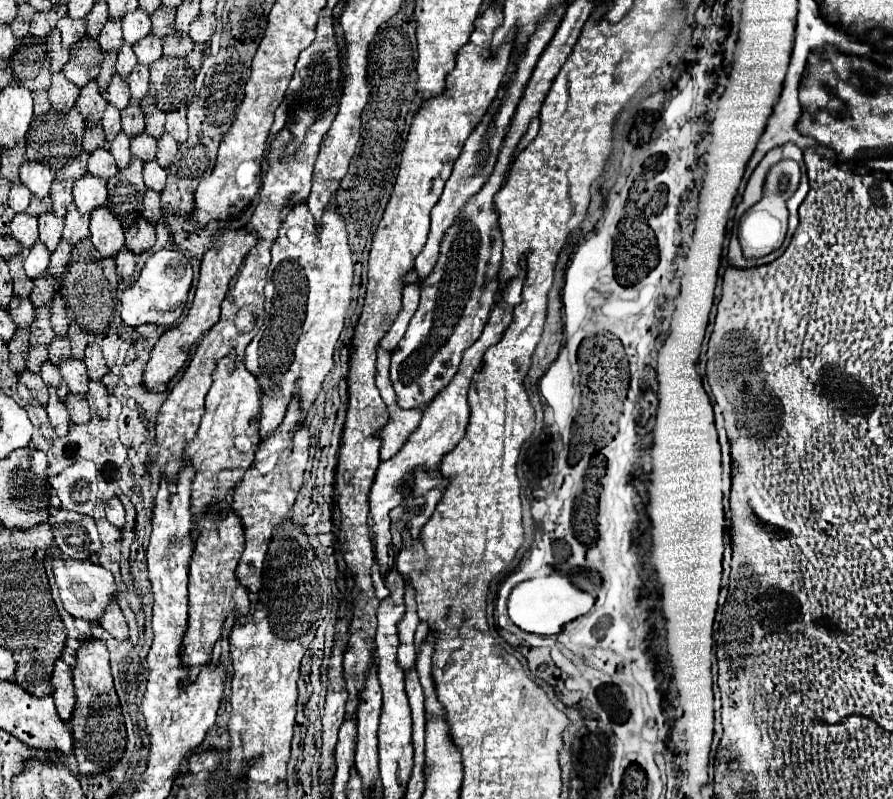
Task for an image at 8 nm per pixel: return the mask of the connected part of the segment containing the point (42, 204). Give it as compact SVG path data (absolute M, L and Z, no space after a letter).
M32 197L32 201L30 201L26 213L38 217L38 215L42 215L42 213L46 213L46 211L52 211L52 201L50 201L50 197L44 197L44 199Z

